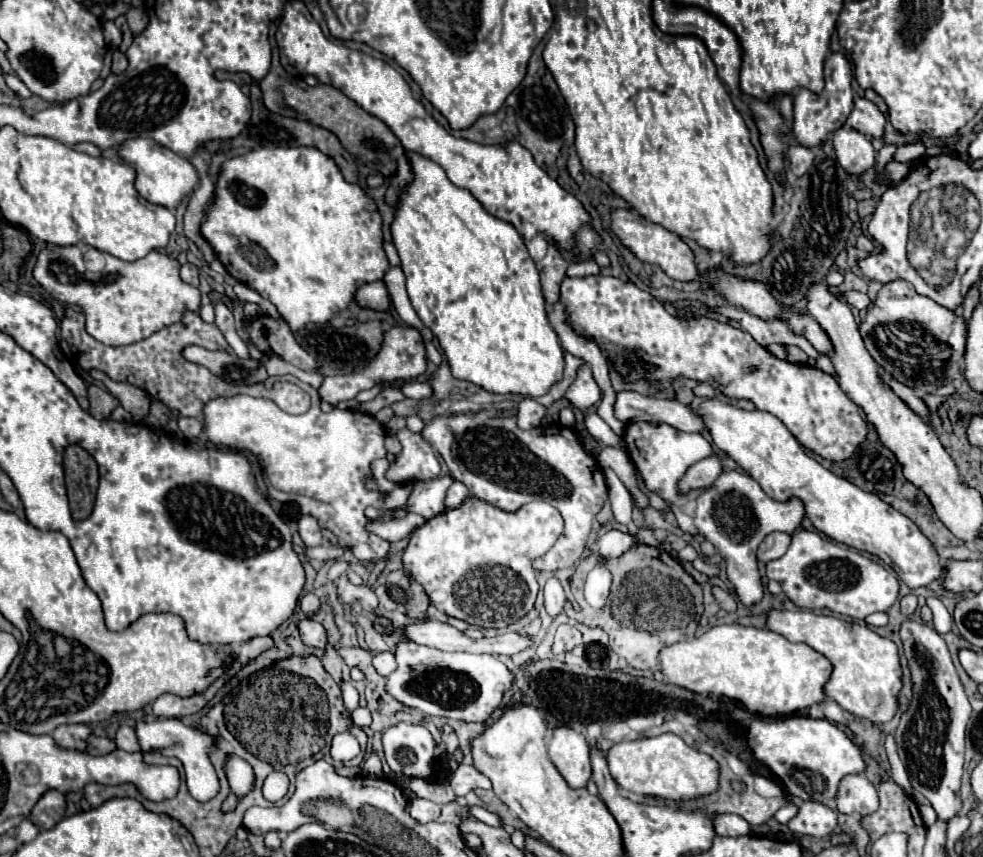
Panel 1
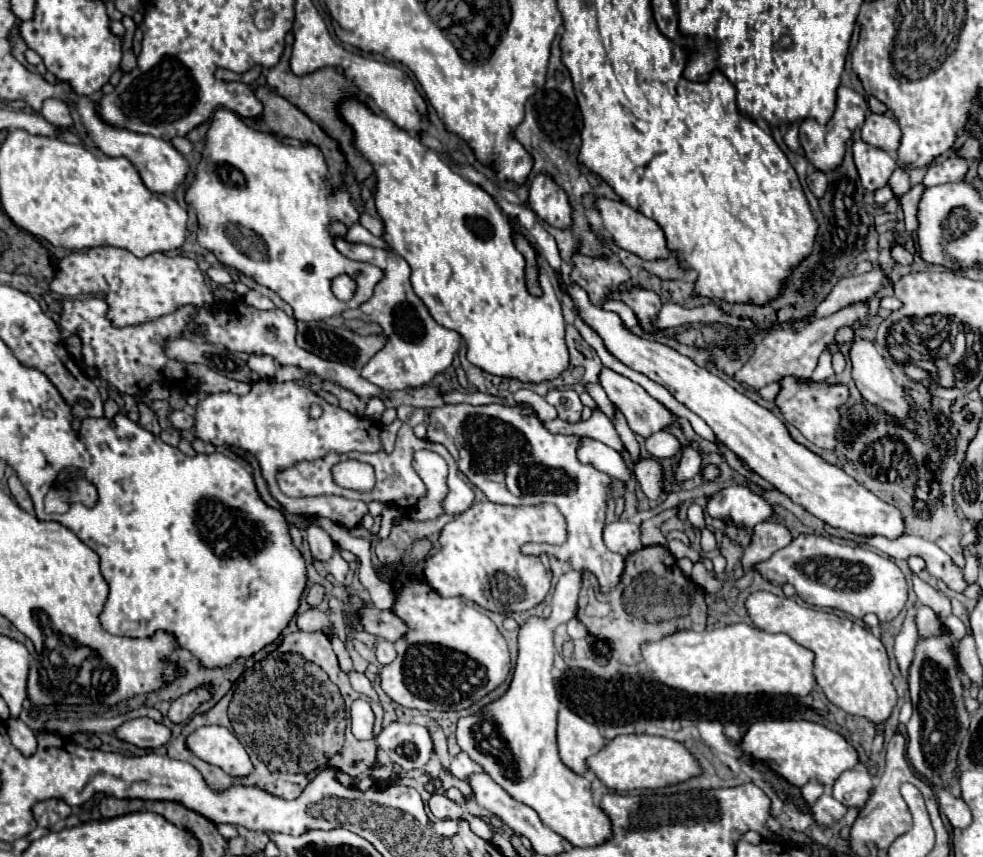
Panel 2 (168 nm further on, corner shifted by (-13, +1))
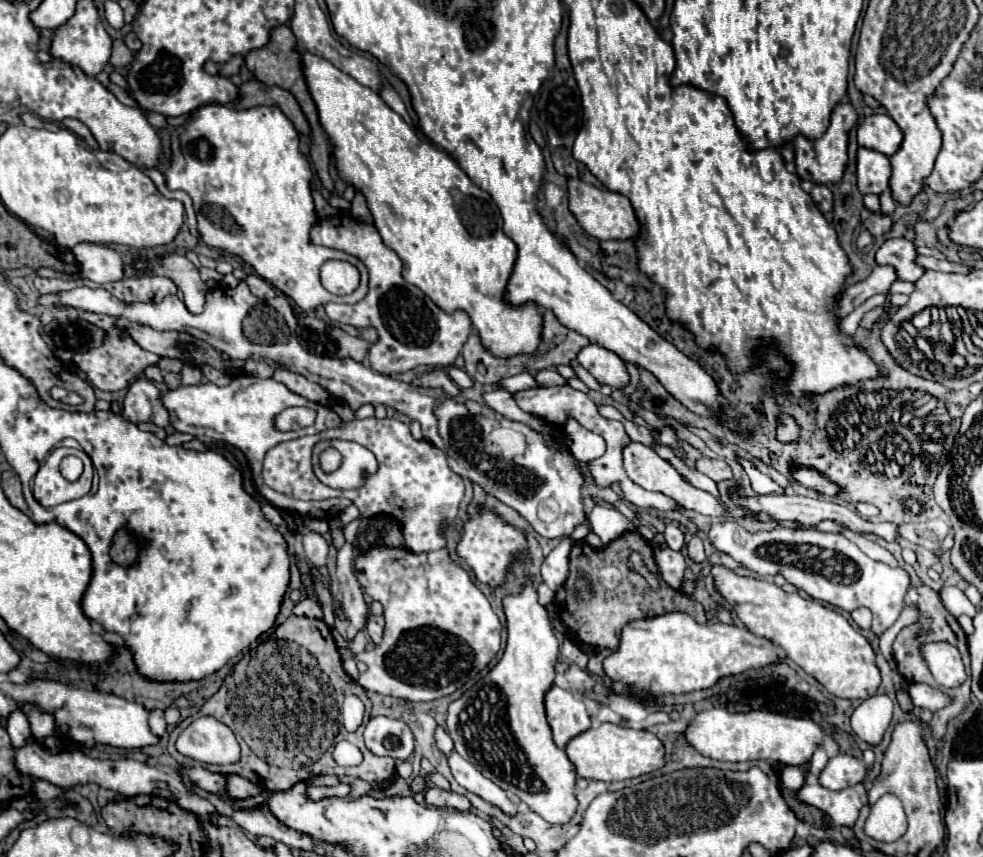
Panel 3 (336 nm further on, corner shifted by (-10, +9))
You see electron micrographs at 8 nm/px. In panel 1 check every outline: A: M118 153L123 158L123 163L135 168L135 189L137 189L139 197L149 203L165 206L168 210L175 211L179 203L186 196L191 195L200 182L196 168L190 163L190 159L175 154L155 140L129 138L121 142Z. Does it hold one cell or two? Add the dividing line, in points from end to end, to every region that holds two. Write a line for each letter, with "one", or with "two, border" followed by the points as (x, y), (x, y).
A: one

